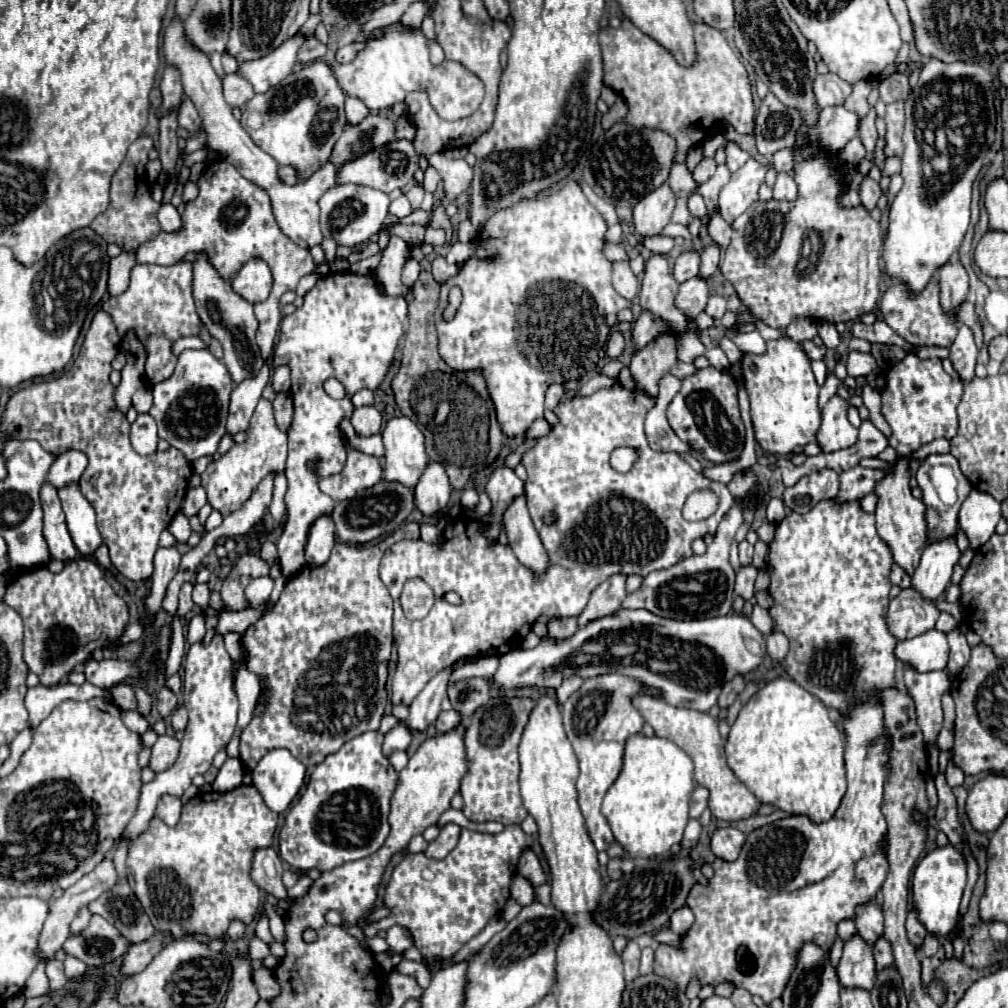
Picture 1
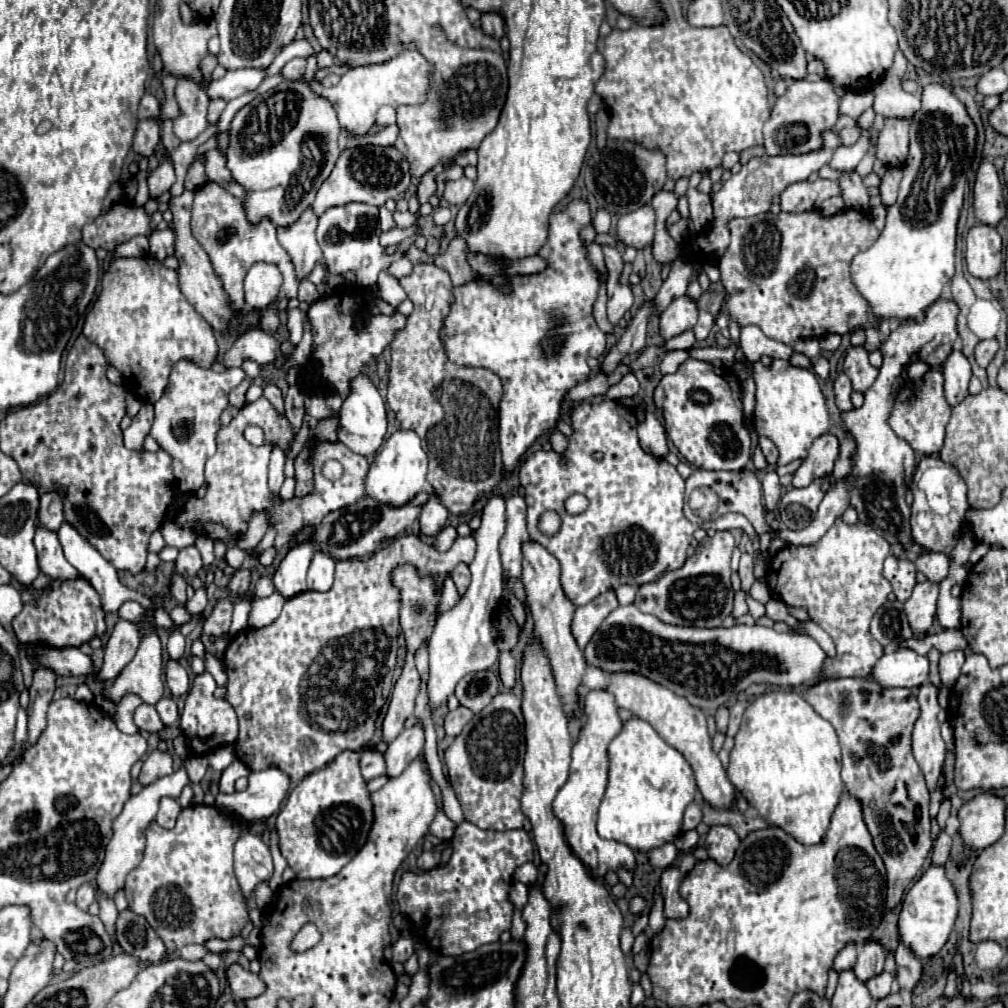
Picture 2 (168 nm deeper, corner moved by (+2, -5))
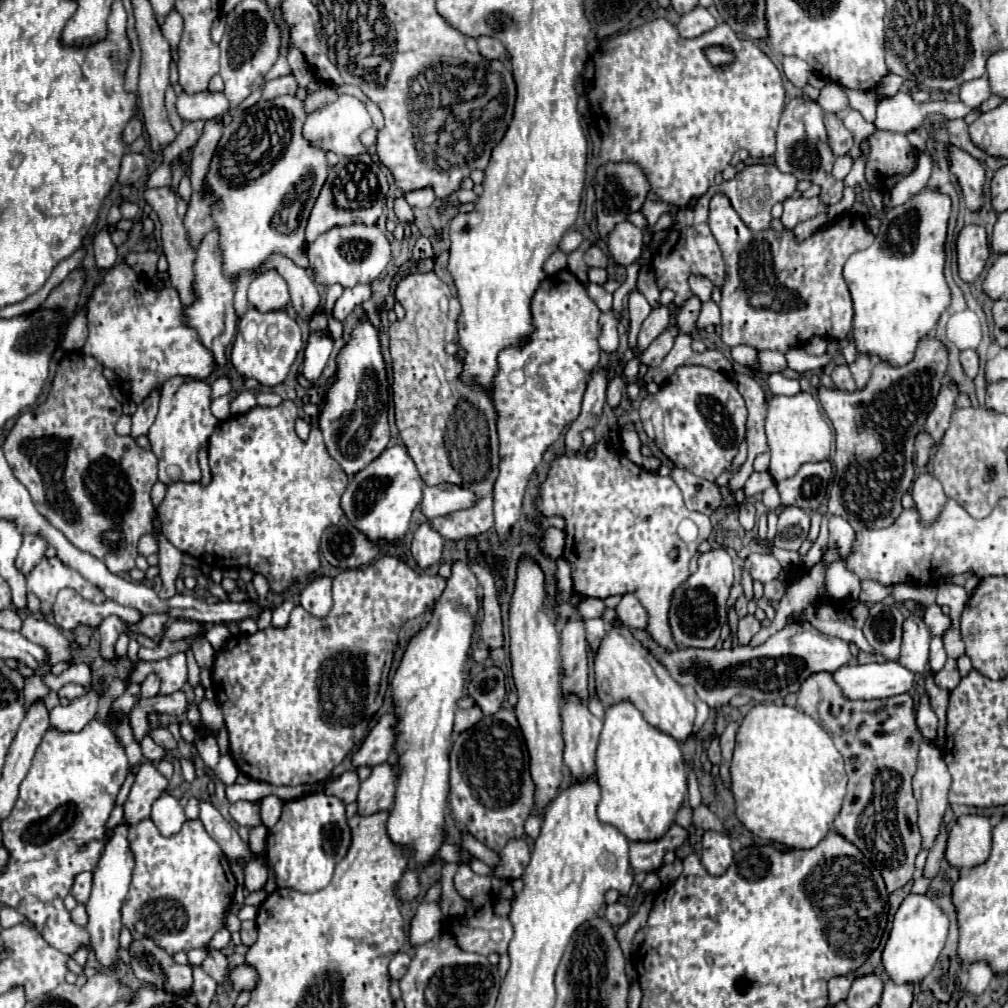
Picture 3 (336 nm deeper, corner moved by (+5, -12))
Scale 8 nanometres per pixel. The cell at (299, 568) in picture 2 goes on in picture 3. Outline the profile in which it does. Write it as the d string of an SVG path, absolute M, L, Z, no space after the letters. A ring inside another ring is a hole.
M282 601L280 605L276 605L274 609L274 617L272 617L272 625L286 625L290 611L294 609L292 601Z

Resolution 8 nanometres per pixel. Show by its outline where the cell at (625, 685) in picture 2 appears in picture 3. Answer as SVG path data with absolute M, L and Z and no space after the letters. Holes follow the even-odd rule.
M628 627L606 631L606 637L594 657L594 677L596 695L604 707L628 701L644 715L652 727L674 737L678 743L684 743L694 735L694 703L688 699L686 691L680 689L680 685L676 685L668 673L664 673L664 667L632 637Z

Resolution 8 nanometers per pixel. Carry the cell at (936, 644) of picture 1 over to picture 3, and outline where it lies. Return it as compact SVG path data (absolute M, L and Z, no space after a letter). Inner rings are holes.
M898 661L882 663L848 663L834 671L834 681L852 699L886 699L908 693L916 675Z

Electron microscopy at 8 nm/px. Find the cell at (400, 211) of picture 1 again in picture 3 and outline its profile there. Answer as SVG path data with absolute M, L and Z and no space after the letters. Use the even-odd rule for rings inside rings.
M400 197L400 199L396 199L394 201L394 213L396 213L396 217L398 217L398 221L400 223L412 223L412 209L410 209L410 205L404 201L404 197Z

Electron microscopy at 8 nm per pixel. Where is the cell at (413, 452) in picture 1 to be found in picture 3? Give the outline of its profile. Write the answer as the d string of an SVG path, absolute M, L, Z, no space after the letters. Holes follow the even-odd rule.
M402 445L386 447L382 455L356 473L342 497L342 509L352 525L360 529L368 539L386 539L386 541L400 541L410 525L412 511L422 501L422 487L424 481Z

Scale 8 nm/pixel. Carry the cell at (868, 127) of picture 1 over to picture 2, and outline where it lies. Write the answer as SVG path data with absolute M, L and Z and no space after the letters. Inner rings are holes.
M843 114L839 116L839 120L835 124L835 132L839 134L841 144L845 144L845 146L855 144L859 140L859 136L861 136L861 128L857 126L857 120L853 120L849 116L843 116Z

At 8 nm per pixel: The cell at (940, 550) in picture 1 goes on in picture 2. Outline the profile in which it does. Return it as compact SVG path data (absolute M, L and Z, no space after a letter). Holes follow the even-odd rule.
M927 580L923 584L917 584L911 598L905 602L905 614L913 630L913 638L923 638L933 626L937 596L939 596L939 586Z

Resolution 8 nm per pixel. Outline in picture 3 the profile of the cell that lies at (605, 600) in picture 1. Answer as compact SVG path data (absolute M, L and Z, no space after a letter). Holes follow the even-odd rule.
M570 619L562 629L562 691L588 697L588 643L584 619Z

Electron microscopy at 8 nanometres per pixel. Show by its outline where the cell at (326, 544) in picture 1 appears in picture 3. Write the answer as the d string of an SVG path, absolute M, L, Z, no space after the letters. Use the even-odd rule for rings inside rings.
M314 577L300 595L300 605L312 613L314 617L328 615L332 607L332 579L330 577Z

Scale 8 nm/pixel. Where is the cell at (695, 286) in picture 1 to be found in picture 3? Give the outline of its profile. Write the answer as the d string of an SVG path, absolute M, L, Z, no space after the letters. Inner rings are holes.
M668 325L668 327L650 343L650 347L644 349L640 361L644 361L644 363L650 365L650 367L652 367L652 365L660 365L662 359L666 357L666 353L672 349L672 345L674 345L674 341L676 341L678 335L680 335L678 325Z

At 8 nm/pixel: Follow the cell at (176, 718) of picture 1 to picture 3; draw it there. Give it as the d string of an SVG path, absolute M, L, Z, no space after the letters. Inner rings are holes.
M148 735L142 739L140 745L142 745L142 753L144 753L144 757L146 757L148 761L152 761L152 763L154 763L154 761L160 761L160 759L164 757L164 753L166 753L166 751L164 751L160 745L156 745Z

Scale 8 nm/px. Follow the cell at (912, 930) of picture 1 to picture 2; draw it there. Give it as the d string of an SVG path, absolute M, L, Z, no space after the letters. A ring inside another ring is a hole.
M899 946L895 952L895 982L899 986L899 990L905 992L913 992L913 988L917 986L919 978L921 978L921 960L913 956L913 952L909 952L907 948Z

